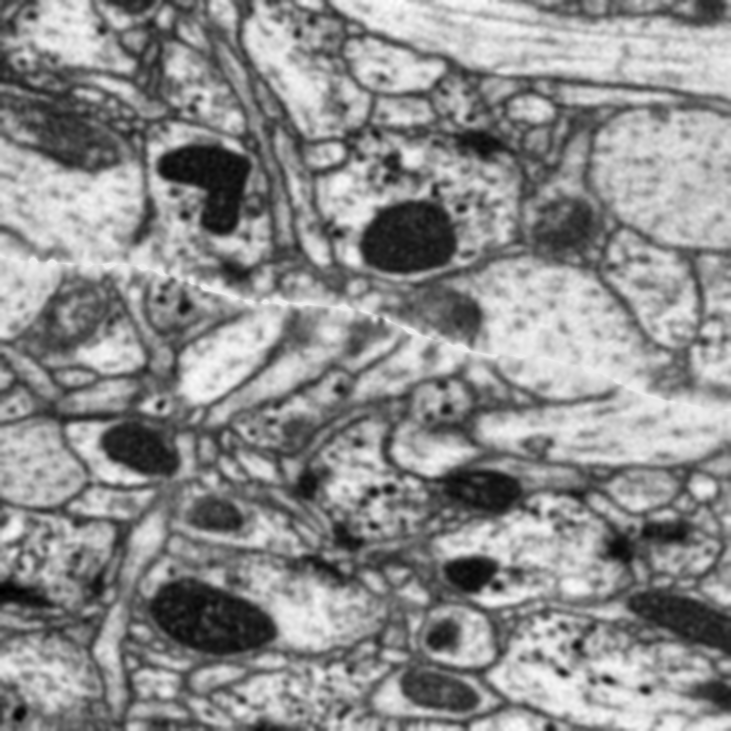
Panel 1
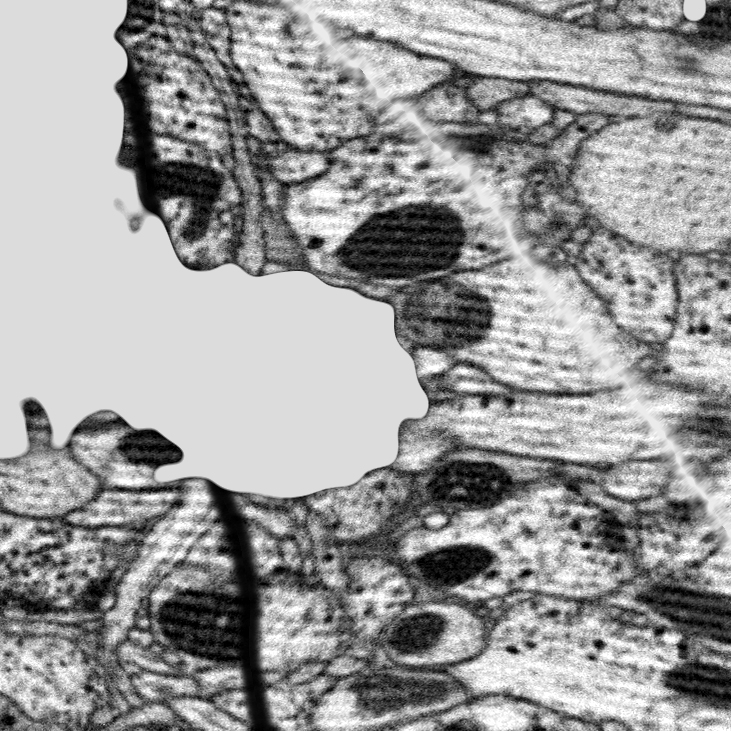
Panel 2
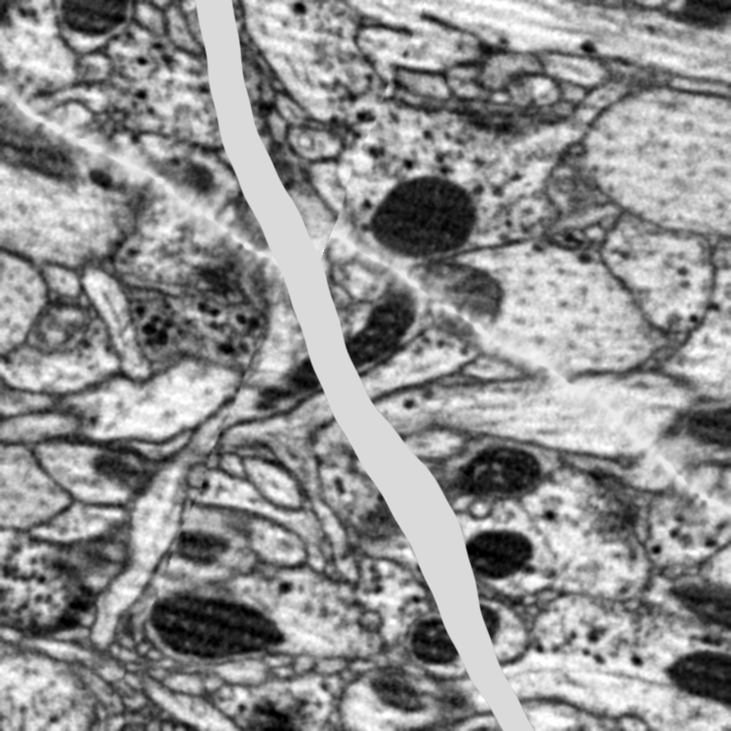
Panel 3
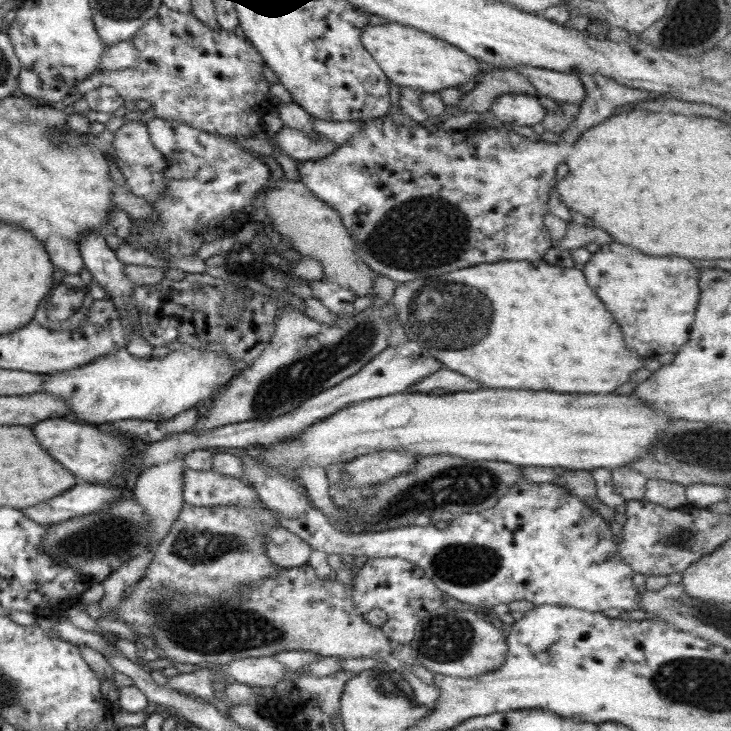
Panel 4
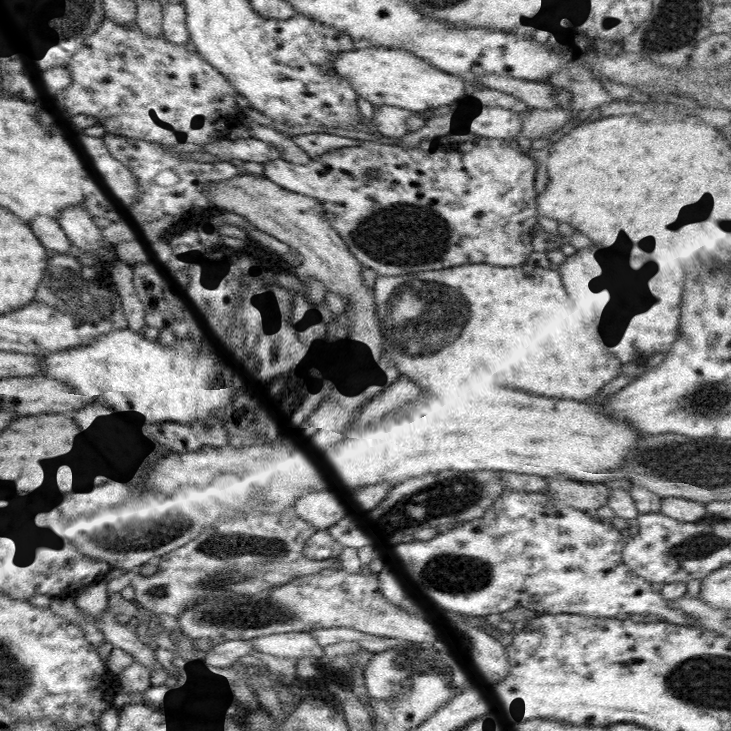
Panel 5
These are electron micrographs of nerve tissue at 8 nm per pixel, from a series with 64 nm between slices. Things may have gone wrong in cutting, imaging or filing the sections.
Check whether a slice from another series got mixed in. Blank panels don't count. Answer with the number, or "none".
none

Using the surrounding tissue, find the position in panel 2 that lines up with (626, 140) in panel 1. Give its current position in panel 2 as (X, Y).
(627, 148)

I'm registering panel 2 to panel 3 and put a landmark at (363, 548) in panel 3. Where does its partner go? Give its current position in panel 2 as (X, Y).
(353, 548)

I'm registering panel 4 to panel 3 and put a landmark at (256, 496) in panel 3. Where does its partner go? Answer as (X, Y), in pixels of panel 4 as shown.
(254, 496)

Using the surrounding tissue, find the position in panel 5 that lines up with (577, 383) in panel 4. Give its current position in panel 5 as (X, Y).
(561, 386)

